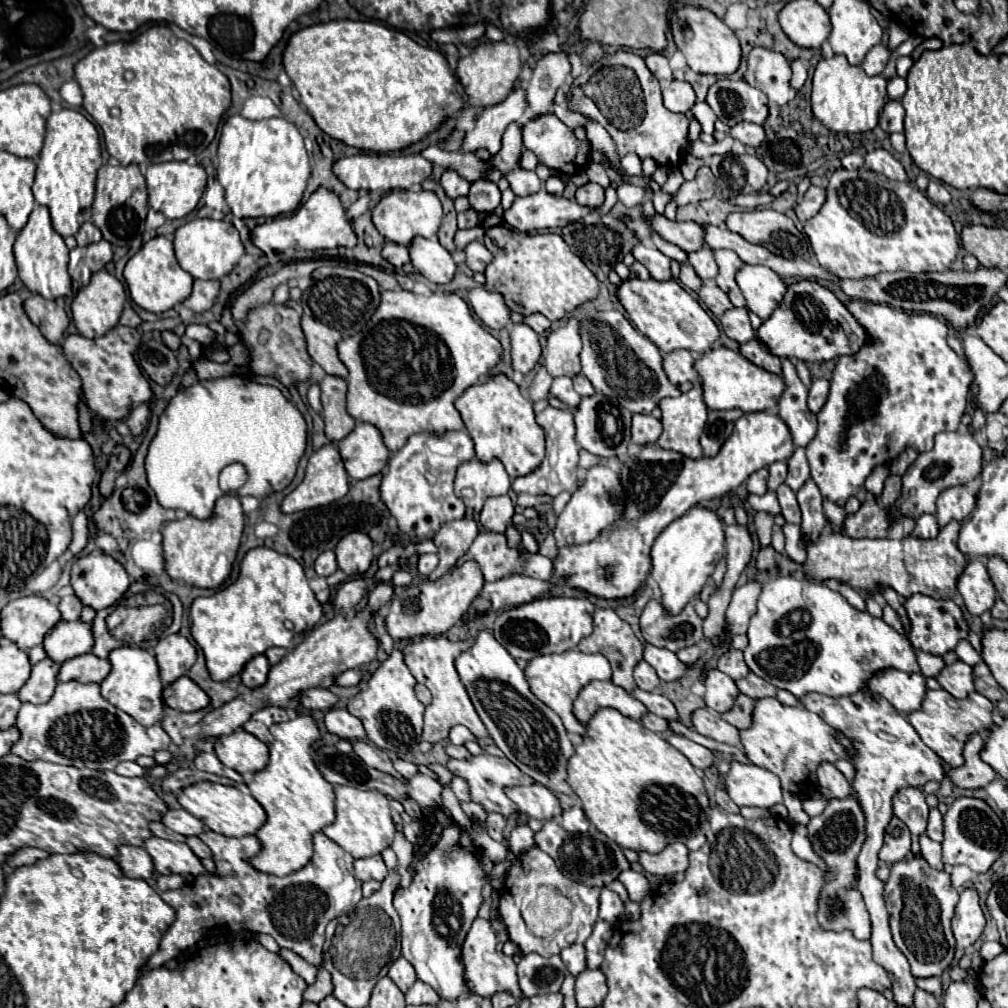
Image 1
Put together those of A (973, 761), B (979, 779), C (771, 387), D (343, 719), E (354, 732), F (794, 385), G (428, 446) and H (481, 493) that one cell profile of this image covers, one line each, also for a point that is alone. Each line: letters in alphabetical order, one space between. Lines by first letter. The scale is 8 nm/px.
A B
C
D E
F
G
H

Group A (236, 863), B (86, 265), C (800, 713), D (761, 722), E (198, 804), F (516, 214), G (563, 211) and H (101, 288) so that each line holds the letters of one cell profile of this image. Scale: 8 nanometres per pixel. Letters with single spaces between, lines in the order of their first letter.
A
B
C D
E
F G
H

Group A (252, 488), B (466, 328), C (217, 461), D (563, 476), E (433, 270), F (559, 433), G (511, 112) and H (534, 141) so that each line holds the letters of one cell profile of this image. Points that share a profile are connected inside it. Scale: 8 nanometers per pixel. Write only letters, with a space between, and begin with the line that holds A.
A C
B
D F
E
G
H

